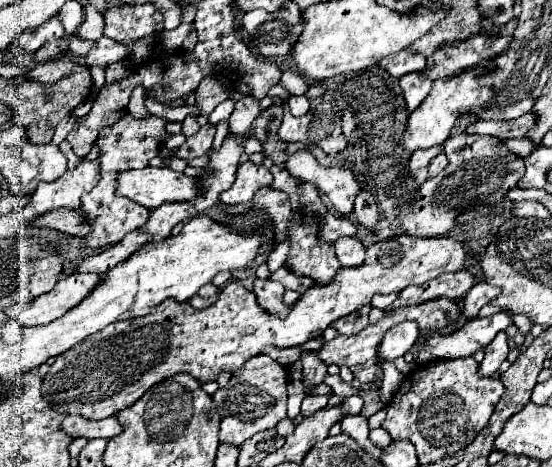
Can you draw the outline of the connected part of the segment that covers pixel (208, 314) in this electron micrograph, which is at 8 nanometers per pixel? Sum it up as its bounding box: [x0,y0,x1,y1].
[43,235,465,421]

